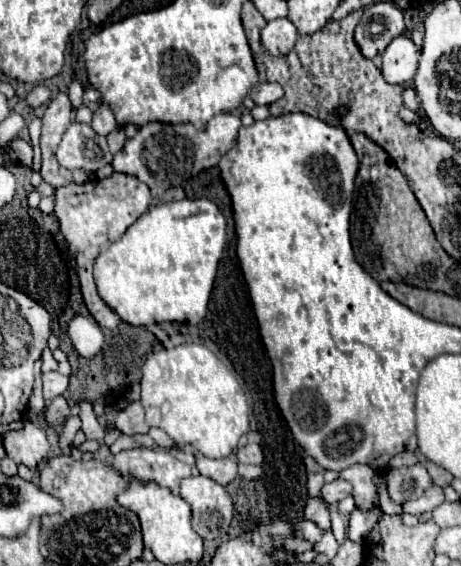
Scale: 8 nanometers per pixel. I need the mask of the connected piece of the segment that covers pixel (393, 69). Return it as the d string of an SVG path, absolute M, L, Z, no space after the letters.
M408 35L392 39L392 43L382 53L382 75L386 83L410 85L418 65L416 45Z

